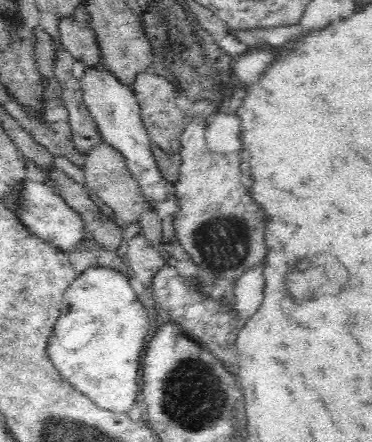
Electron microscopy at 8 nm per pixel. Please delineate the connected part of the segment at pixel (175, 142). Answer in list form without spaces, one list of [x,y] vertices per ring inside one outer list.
[[[147,71],[137,74],[137,81],[133,84],[132,90],[138,99],[142,120],[153,143],[167,153],[179,155],[182,148],[180,137],[184,130],[184,112],[177,107],[175,99],[177,99],[180,89],[165,77]]]

